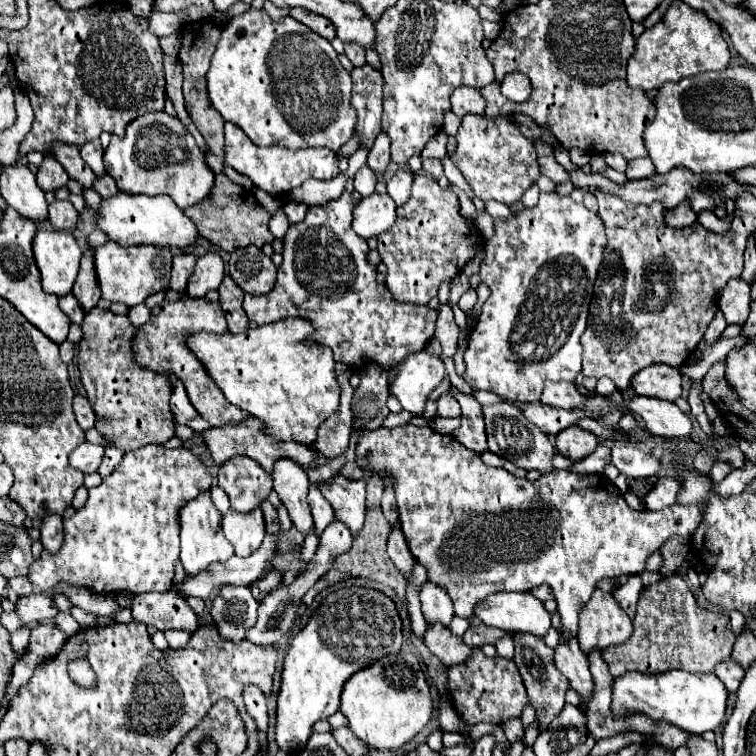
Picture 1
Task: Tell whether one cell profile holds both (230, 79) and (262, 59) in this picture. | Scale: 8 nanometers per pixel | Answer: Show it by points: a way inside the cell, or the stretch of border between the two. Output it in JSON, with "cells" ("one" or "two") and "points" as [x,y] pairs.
{"cells":"one","points":[[250,81]]}

